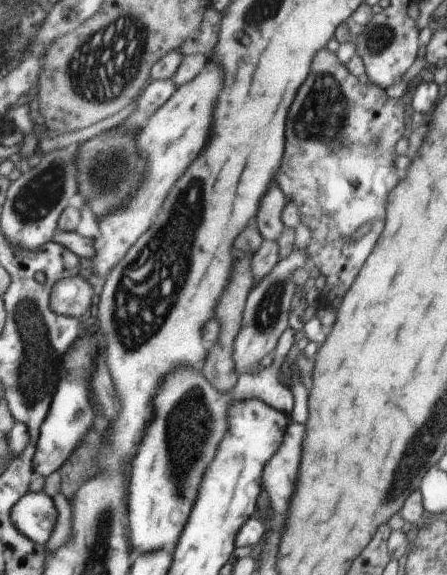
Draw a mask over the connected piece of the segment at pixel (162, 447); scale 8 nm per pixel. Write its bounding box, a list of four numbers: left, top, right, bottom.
[129,326,295,554]

